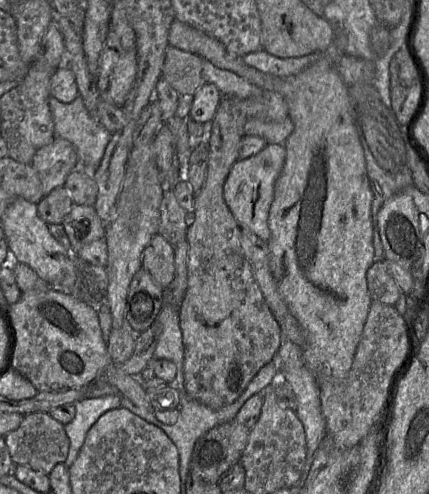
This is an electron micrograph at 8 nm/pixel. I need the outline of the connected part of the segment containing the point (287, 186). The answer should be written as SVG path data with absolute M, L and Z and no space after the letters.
M174 19L171 23L168 40L169 45L186 52L196 54L200 56L204 61L209 61L220 69L234 72L240 77L253 83L261 90L275 91L284 98L288 107L289 118L294 124L294 129L286 139L286 141L283 143L286 151L285 162L281 173L279 174L275 182L274 198L269 210L268 225L271 235L270 239L267 241L267 245L270 251L270 269L275 280L278 283L279 291L282 294L289 308L289 311L296 318L296 320L299 322L306 333L307 341L306 345L302 347L302 356L306 366L315 375L318 384L320 385L325 381L340 381L344 379L351 369L356 348L360 341L368 312L372 303L372 298L370 296L367 285L367 271L375 262L375 251L373 247L372 226L373 192L367 174L363 146L361 144L355 125L354 112L351 105L348 86L343 82L336 69L338 60L343 56L343 54L336 48L333 40L329 48L325 52L318 54L317 59L300 73L289 76L273 76L260 72L257 69L246 65L243 58L230 55L226 51L224 45L217 39L179 20Z

